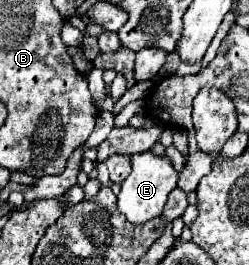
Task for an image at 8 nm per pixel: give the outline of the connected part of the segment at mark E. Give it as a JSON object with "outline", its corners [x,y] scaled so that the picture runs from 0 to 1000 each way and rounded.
{"outline":[[[566,574],[526,589],[526,657],[494,679],[478,725],[478,800],[526,845],[574,845],[606,823],[631,823],[671,762],[671,740],[711,702],[719,649],[695,634],[671,589],[622,589],[614,574]]]}

